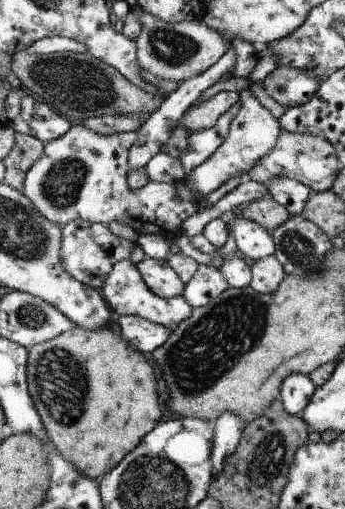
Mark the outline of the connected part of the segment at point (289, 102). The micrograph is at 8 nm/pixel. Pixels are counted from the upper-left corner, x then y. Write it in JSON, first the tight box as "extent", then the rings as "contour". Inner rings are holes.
{"extent":[262,66,322,109],"contour":[[[278,66],[263,80],[262,85],[272,99],[288,109],[306,104],[315,97],[322,81],[310,70]]]}

